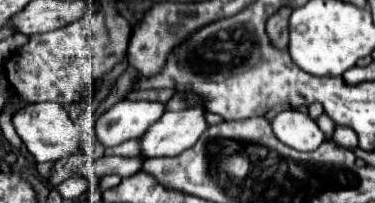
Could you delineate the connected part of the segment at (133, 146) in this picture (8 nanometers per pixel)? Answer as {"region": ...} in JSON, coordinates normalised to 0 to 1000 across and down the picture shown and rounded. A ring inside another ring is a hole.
{"region":[[[347,685],[331,714],[283,734],[283,764],[363,764],[363,744],[368,744],[368,685]]]}

